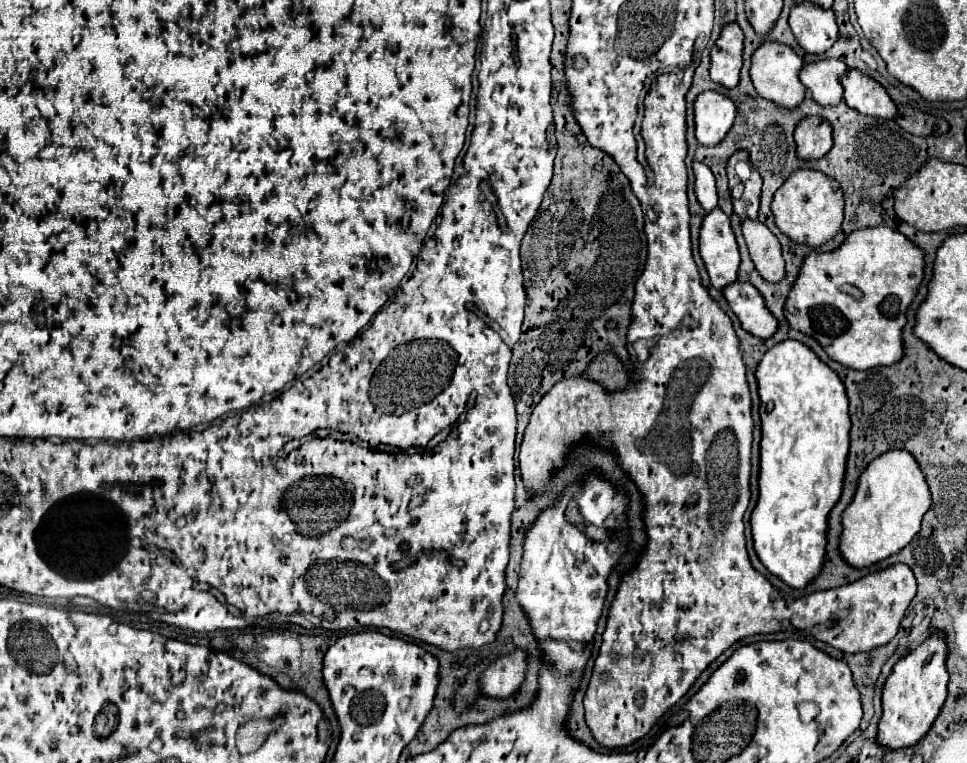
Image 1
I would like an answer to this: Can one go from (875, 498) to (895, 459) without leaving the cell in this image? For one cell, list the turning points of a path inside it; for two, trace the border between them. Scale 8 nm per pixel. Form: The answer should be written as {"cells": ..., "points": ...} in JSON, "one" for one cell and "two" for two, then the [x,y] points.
{"cells":"one","points":[[891,480]]}

